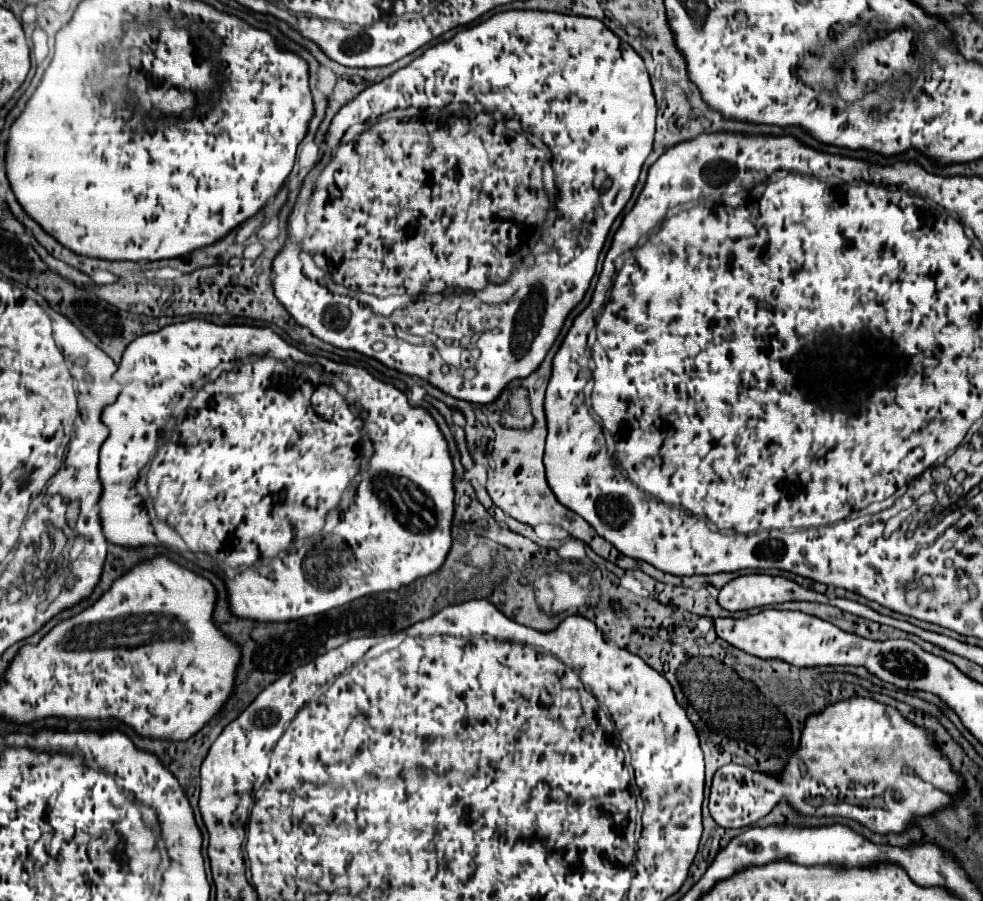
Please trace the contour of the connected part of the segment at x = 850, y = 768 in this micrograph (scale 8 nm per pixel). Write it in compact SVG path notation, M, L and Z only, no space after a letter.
M853 698L853 700L843 700L843 702L837 702L833 706L829 706L827 710L811 716L807 722L805 722L805 730L803 730L803 740L801 740L801 746L799 750L789 758L787 766L785 766L785 772L781 774L781 780L779 780L785 790L787 790L787 800L789 804L801 812L801 814L809 814L809 816L843 816L843 818L851 818L851 820L857 820L861 822L863 826L871 828L873 832L881 832L881 834L889 834L889 832L903 832L907 822L911 820L911 816L927 816L927 814L933 814L935 810L941 810L945 806L951 804L951 800L955 796L961 796L965 790L963 790L963 778L957 776L953 770L951 770L951 764L941 756L941 752L937 750L935 746L935 740L931 738L931 734L927 730L919 730L917 726L909 724L895 708L889 708L889 706L883 706L875 700L869 700L869 698Z

